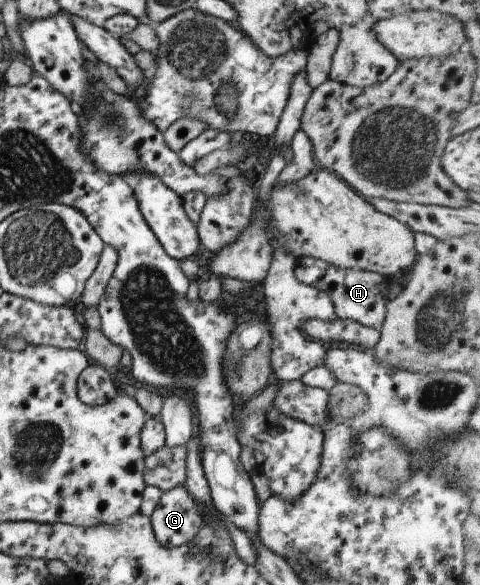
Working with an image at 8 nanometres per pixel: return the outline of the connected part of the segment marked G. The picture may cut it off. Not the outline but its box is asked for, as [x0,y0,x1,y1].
[150,485,207,548]

